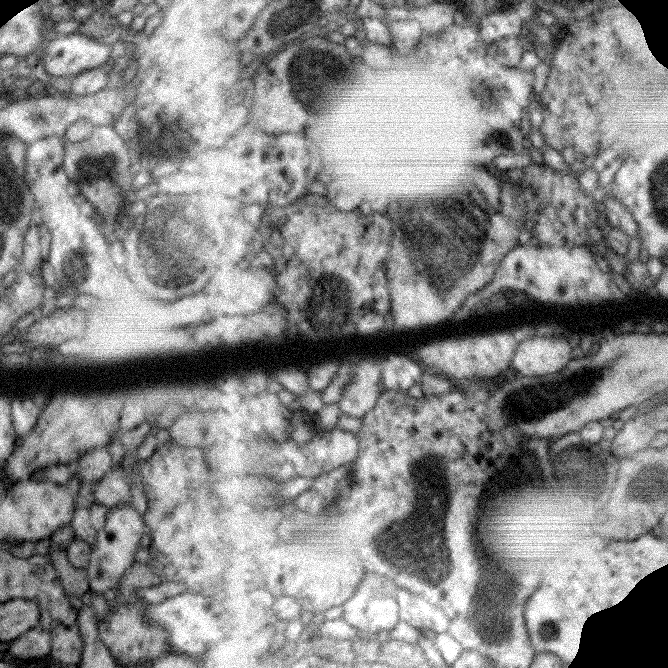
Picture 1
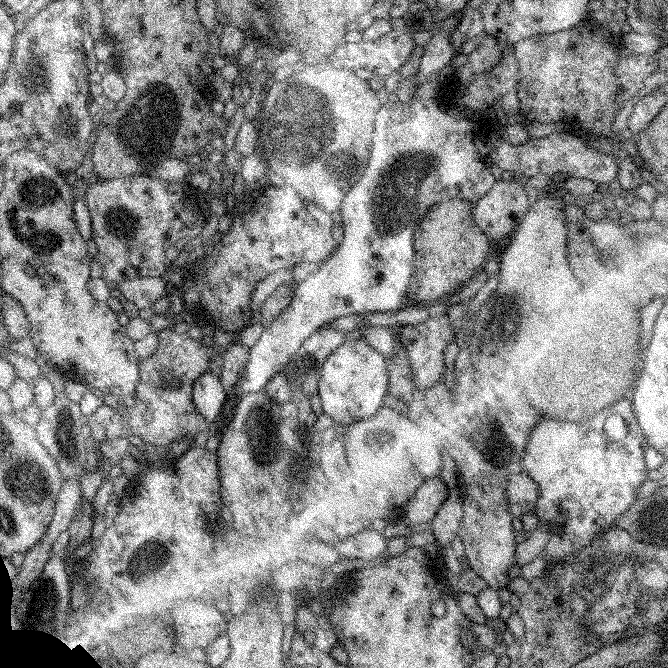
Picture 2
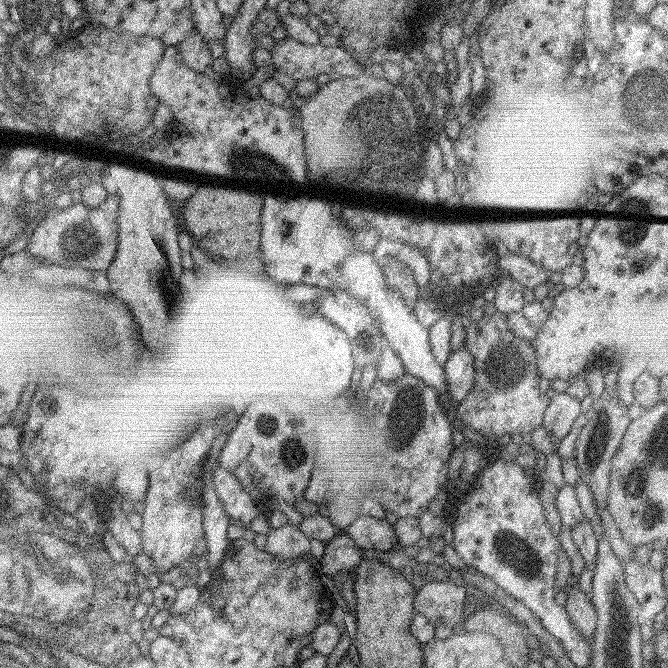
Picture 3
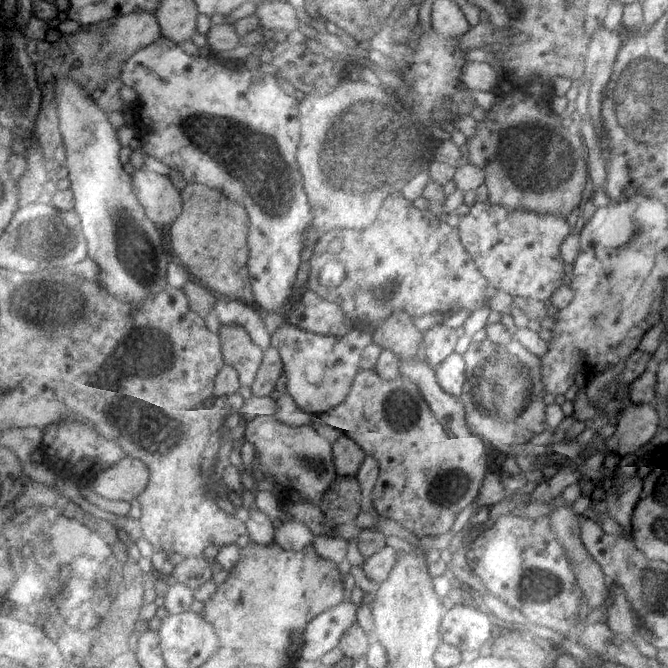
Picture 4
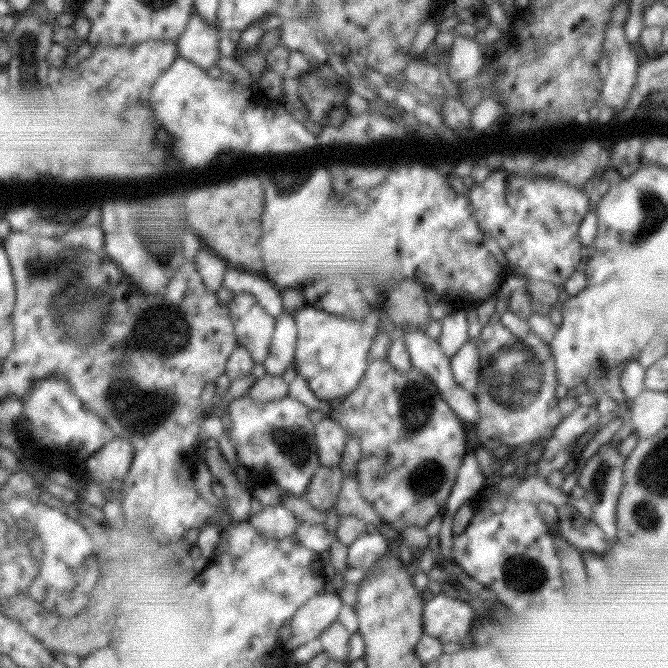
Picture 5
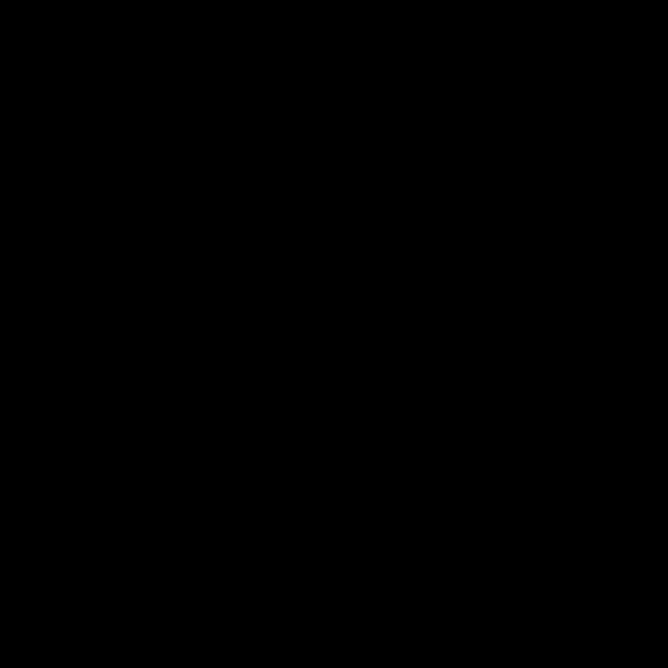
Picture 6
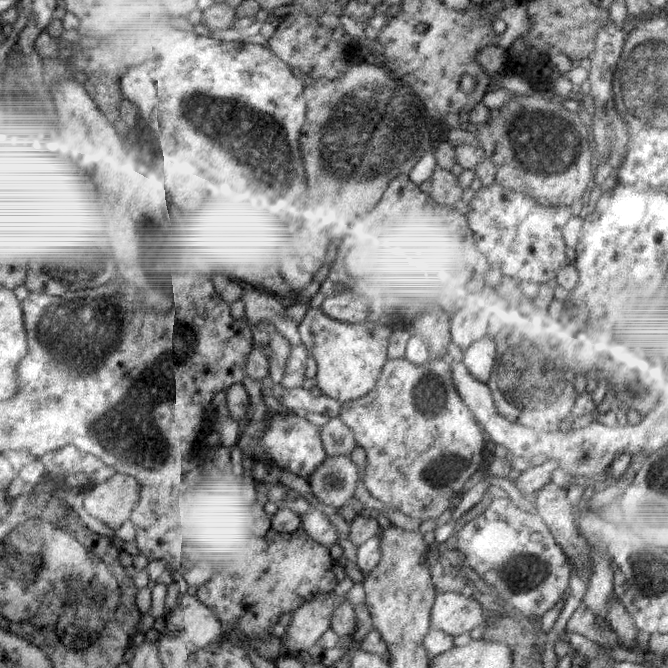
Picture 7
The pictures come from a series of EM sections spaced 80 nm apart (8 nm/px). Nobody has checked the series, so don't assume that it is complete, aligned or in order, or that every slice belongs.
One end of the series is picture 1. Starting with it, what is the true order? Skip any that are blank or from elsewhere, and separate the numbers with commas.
1, 7, 4, 5, 3, 2

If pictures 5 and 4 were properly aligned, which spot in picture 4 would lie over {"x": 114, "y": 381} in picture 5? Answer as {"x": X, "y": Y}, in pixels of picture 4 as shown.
{"x": 133, "y": 406}

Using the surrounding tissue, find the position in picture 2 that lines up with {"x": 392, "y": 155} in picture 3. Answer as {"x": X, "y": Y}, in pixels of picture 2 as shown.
{"x": 283, "y": 138}

